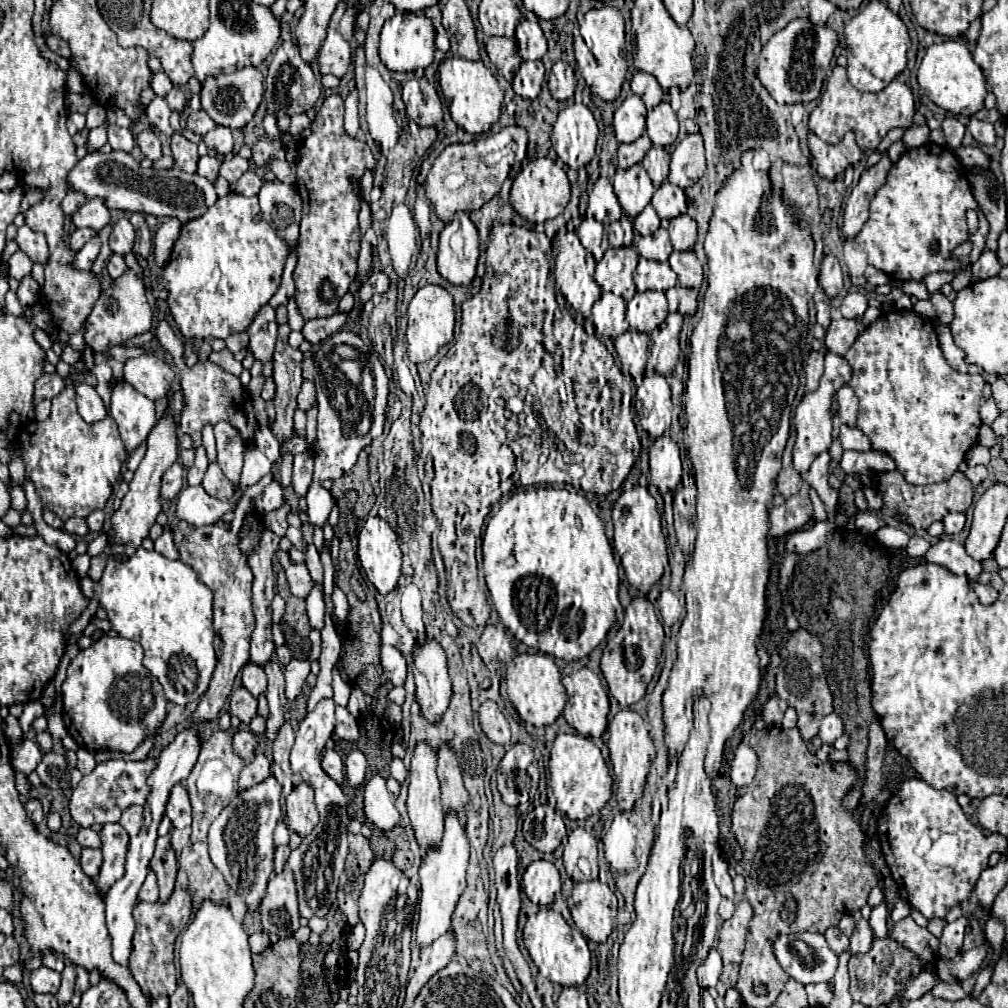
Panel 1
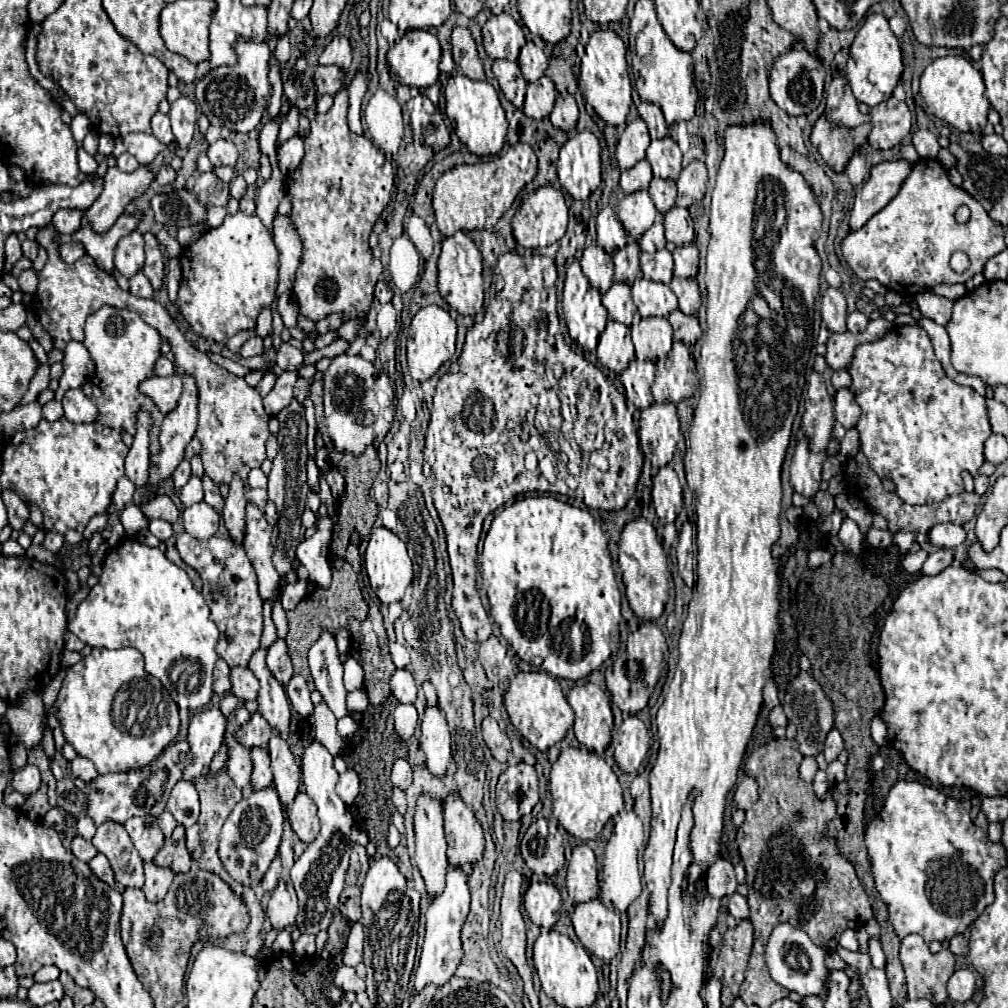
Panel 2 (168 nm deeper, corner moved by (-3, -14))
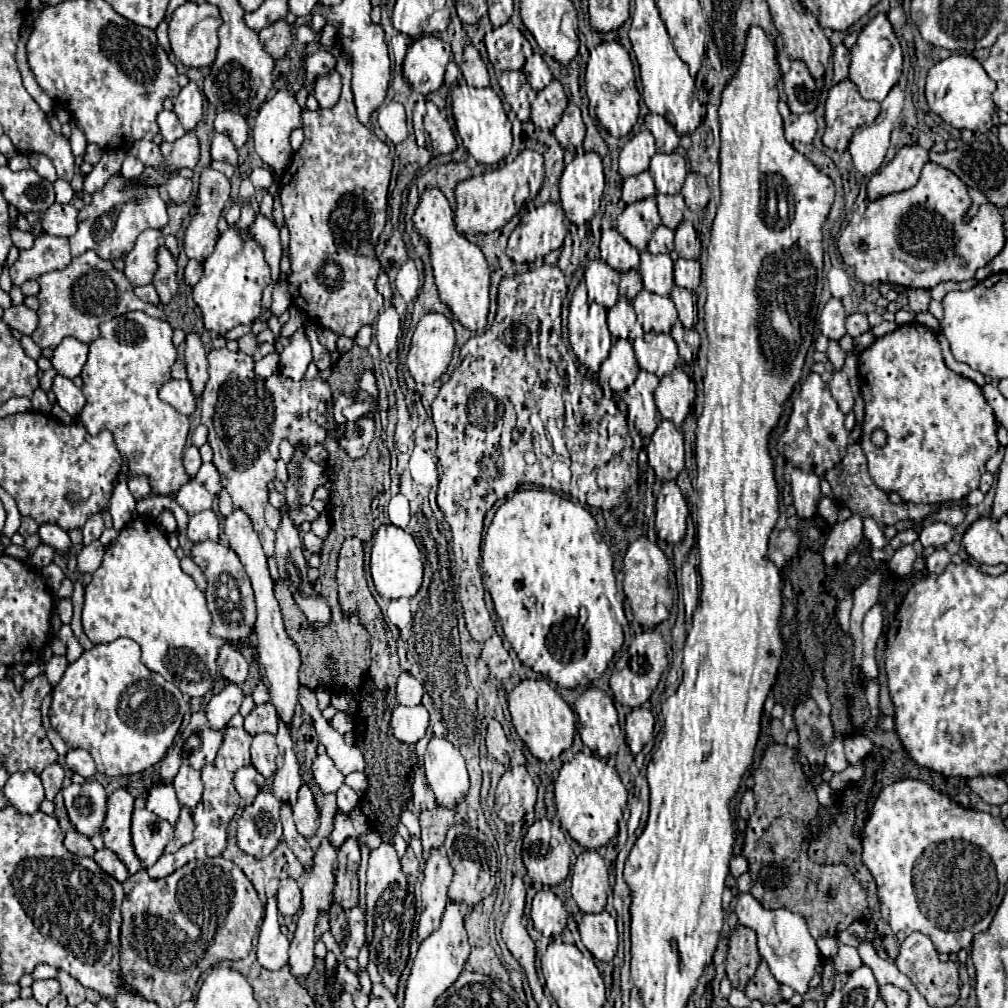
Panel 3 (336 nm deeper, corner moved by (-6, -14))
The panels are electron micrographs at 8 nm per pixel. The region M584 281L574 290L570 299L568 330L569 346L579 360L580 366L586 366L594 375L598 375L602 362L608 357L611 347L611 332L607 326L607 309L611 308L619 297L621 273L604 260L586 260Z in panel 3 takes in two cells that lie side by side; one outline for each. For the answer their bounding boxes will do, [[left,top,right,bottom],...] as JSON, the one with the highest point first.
[[584,260,621,309],[568,281,611,375]]

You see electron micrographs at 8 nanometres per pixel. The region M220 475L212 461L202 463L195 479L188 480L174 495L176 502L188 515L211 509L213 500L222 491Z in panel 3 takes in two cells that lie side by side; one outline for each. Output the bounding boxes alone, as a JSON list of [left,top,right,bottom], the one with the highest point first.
[[195,461,223,497],[174,479,214,515]]

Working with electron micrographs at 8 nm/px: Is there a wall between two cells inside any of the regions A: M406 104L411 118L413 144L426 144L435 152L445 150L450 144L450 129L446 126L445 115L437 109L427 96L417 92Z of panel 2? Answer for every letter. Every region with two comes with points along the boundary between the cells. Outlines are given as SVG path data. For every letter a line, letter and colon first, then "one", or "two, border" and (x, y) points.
A: one

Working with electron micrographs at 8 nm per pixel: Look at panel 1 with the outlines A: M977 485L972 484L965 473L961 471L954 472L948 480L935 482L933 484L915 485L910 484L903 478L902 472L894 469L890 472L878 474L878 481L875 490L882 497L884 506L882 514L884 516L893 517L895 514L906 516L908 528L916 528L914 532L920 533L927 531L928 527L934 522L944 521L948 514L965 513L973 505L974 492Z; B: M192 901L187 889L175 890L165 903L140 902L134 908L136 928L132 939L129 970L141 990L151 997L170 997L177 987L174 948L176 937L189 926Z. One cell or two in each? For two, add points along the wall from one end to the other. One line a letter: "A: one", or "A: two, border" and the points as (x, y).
A: one
B: one

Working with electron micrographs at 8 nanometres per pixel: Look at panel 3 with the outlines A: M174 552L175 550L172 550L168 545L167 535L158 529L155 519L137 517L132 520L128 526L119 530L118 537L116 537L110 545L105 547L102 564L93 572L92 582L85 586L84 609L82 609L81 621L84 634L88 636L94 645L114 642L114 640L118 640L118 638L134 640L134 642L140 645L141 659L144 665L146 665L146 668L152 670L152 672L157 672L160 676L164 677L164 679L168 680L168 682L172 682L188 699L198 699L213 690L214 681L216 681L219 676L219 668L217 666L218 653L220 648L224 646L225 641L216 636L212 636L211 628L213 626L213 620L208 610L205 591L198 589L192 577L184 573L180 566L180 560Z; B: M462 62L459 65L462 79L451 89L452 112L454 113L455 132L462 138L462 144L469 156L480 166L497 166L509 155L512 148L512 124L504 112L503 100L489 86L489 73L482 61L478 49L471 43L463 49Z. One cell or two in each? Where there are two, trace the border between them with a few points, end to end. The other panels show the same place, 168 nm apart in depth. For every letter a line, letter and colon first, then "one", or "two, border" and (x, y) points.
A: one
B: two, border (461, 79), (476, 87), (488, 86)

